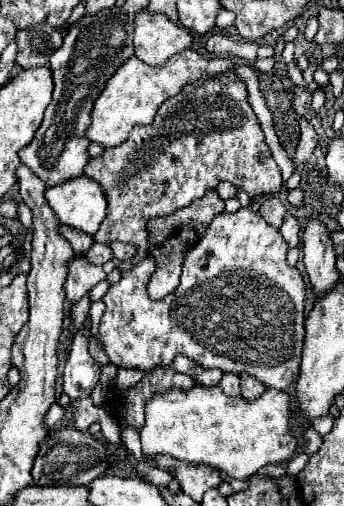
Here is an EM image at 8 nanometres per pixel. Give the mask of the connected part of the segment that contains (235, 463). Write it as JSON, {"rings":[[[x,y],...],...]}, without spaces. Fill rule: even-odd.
{"rings":[[[200,386],[192,390],[170,390],[166,394],[156,394],[146,404],[146,422],[140,430],[142,452],[146,456],[152,454],[170,454],[176,460],[186,460],[194,464],[210,464],[218,470],[224,470],[230,478],[244,480],[246,476],[258,472],[266,464],[288,460],[300,448],[296,440],[290,420],[294,418],[290,410],[290,396],[282,390],[266,388],[260,398],[246,400],[246,398],[228,398],[218,386]]]}

